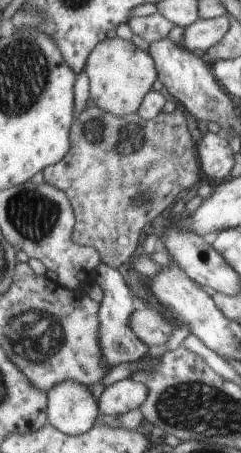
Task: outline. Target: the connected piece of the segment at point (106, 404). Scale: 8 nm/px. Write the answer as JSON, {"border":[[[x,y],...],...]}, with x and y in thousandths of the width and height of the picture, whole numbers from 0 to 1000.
{"border":[[[519,834],[432,859],[415,881],[415,903],[440,918],[510,916],[568,903],[614,876],[614,852],[593,843]]]}

